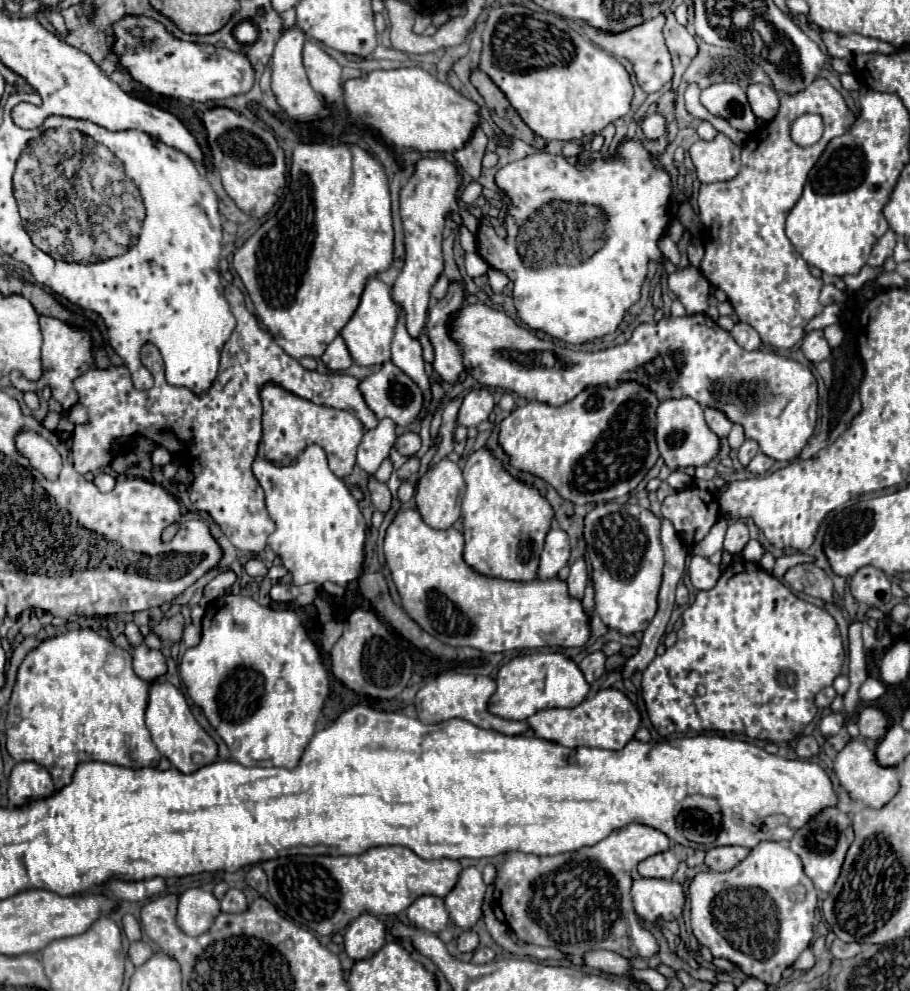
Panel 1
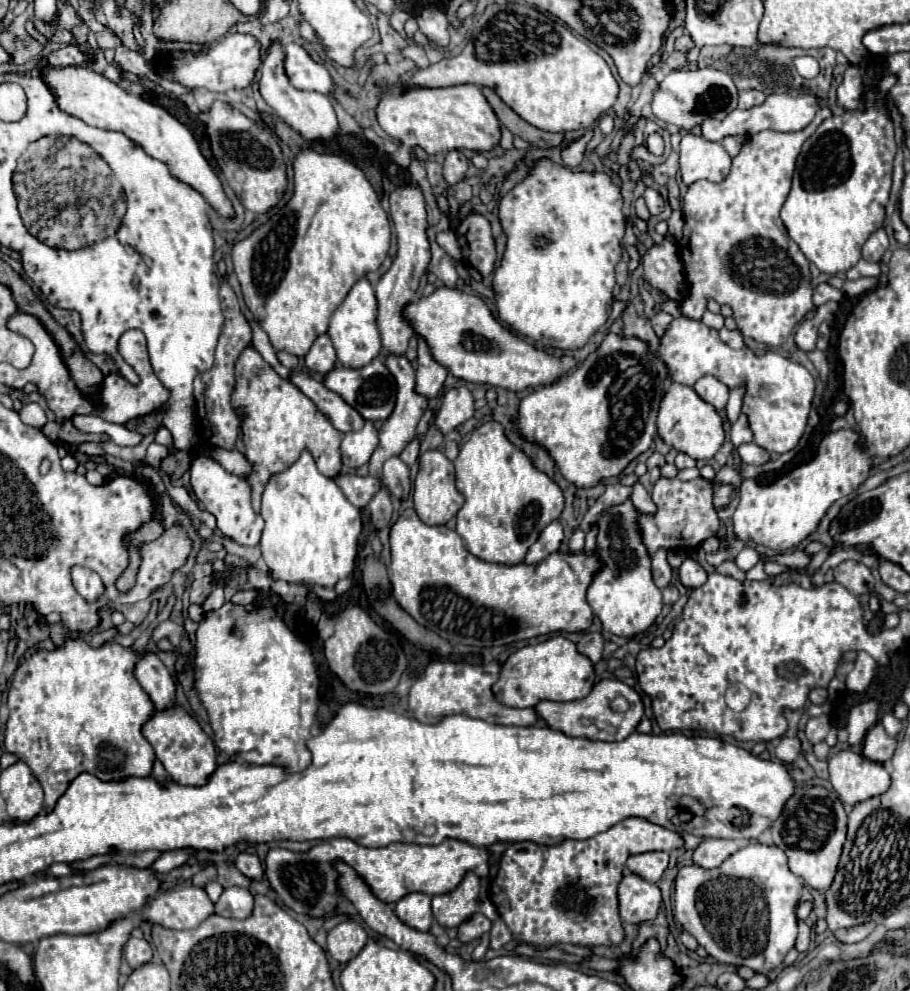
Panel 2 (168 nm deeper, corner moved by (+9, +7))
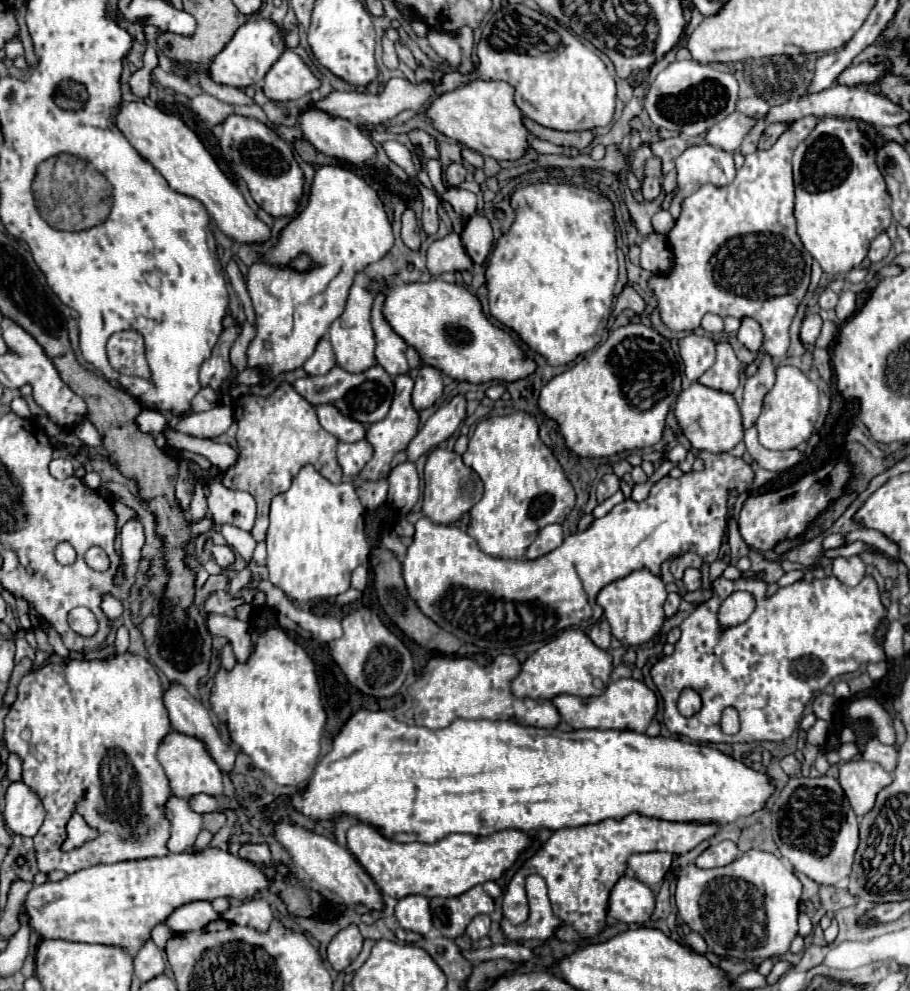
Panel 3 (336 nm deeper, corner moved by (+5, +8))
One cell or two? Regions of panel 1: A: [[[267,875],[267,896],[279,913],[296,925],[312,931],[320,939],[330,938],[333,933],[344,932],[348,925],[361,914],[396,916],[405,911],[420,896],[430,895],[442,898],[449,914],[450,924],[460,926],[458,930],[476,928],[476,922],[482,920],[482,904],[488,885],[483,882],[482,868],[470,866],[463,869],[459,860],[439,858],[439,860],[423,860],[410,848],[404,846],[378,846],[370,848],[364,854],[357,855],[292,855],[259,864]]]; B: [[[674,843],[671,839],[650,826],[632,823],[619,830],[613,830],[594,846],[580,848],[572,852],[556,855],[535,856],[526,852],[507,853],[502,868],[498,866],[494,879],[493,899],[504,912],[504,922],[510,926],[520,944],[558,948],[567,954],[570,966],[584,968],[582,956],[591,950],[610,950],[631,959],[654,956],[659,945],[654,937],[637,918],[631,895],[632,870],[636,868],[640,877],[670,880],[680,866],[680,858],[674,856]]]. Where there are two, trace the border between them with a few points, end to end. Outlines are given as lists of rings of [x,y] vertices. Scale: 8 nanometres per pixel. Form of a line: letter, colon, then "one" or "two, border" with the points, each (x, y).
A: two, border (462, 868), (457, 882), (442, 898)
B: two, border (673, 848), (671, 847), (665, 851), (649, 855), (637, 863)

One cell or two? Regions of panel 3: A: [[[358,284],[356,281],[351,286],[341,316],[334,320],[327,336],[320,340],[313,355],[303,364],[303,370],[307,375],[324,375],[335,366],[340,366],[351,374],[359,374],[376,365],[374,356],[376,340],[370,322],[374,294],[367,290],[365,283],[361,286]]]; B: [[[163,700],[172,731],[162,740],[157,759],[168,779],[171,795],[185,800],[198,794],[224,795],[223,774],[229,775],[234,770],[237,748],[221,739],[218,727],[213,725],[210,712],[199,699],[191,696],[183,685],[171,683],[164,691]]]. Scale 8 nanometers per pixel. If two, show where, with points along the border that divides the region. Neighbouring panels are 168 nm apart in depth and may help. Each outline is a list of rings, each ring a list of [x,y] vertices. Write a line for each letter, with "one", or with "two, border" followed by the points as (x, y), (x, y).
A: two, border (327, 336), (332, 351), (336, 365)
B: two, border (172, 729), (174, 728), (181, 733), (196, 737), (223, 773)

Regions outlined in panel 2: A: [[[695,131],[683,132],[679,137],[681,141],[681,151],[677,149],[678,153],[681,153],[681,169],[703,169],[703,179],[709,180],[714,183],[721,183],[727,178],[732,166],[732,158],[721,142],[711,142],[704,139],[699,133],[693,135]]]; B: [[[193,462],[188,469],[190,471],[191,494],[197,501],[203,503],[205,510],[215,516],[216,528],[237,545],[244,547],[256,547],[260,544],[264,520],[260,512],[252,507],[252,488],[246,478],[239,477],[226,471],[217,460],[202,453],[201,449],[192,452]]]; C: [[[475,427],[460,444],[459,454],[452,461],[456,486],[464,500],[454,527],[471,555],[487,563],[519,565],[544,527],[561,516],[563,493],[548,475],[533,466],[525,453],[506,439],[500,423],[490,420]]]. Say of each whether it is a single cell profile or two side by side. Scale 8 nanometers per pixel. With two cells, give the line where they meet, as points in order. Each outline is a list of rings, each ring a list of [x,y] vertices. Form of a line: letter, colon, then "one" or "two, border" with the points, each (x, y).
A: one
B: one
C: one

